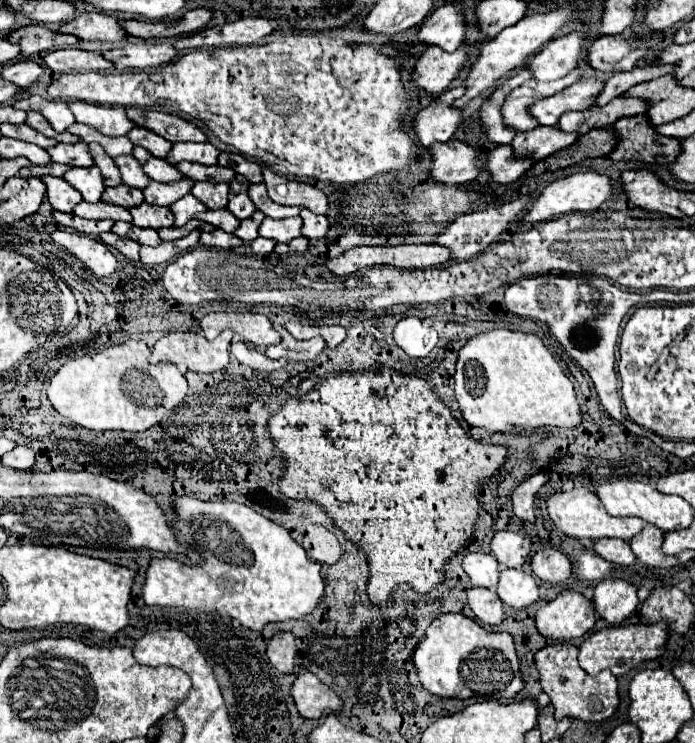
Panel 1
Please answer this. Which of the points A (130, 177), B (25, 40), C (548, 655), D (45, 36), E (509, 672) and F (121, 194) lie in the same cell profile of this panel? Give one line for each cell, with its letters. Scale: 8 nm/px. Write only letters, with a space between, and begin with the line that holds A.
A
B D
C
E
F

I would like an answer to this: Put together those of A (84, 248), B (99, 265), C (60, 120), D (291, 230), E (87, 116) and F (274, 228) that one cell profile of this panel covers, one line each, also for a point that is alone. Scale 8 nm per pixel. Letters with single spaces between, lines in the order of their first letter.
A B
C
D F
E

